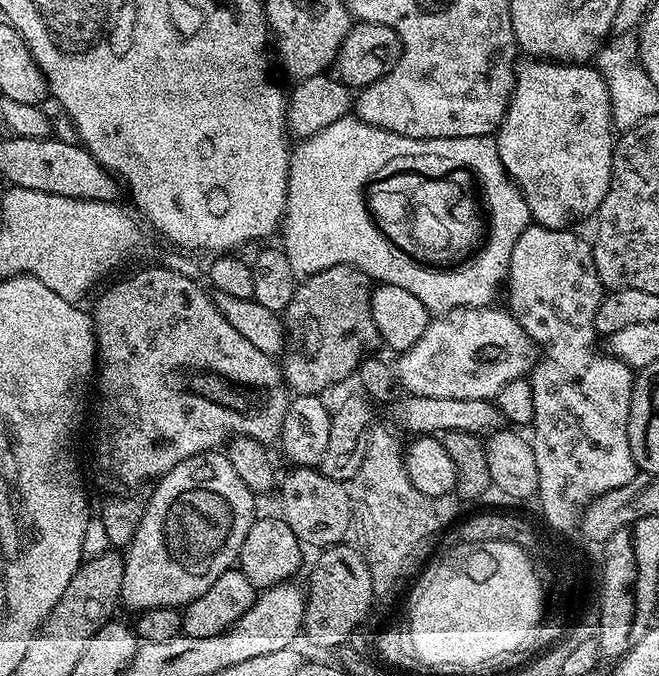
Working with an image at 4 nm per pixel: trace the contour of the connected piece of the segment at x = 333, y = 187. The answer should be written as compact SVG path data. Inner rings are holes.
M349 114L338 118L338 122L330 122L326 130L318 130L318 134L299 141L291 149L288 157L288 193L284 203L284 218L278 232L279 235L284 235L282 247L286 258L290 258L290 270L294 270L298 278L312 276L330 266L349 264L362 270L373 281L410 290L410 294L414 294L414 298L418 298L418 302L422 302L422 306L426 306L429 313L443 314L452 308L486 308L495 301L492 299L496 296L496 287L505 283L508 274L514 242L518 242L520 235L529 226L528 204L512 181L512 177L502 166L492 136L425 140L406 138L382 130L378 126L370 126L359 120L356 115ZM440 158L448 158L446 169L453 168L454 175L465 178L465 184L476 191L476 200L484 212L484 234L477 242L476 250L460 260L424 260L424 252L403 242L397 243L396 239L384 231L384 226L379 223L371 205L370 193L376 185L395 178L397 174L406 177L411 171L438 174Z

